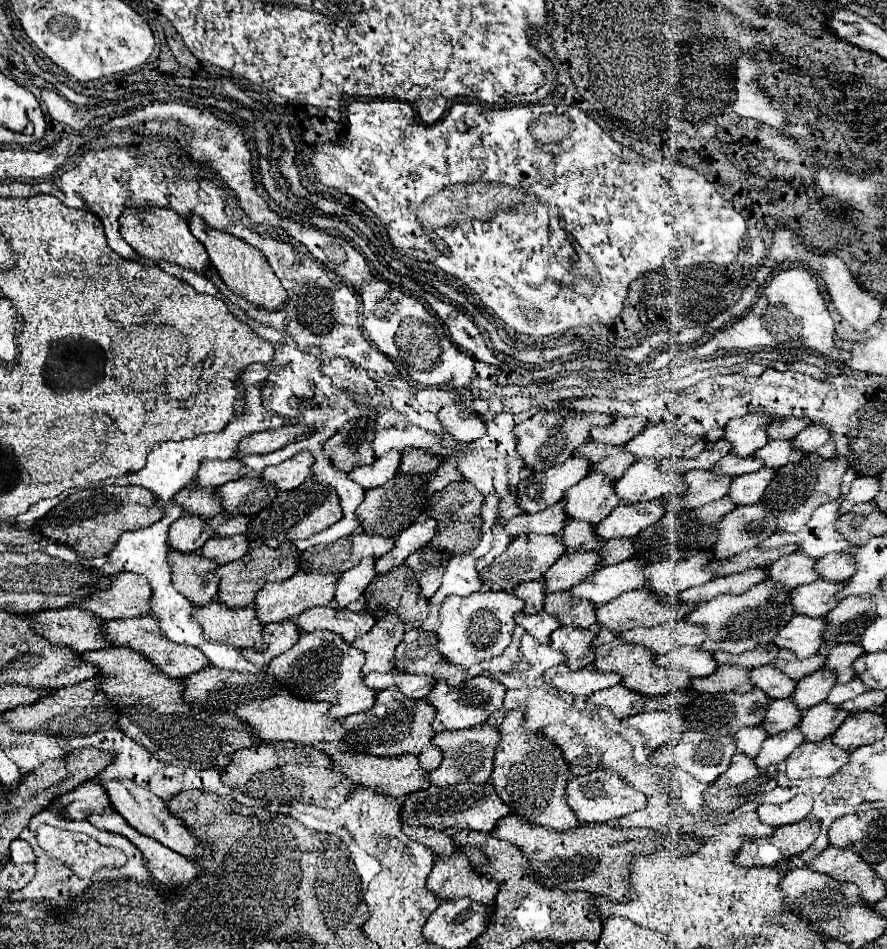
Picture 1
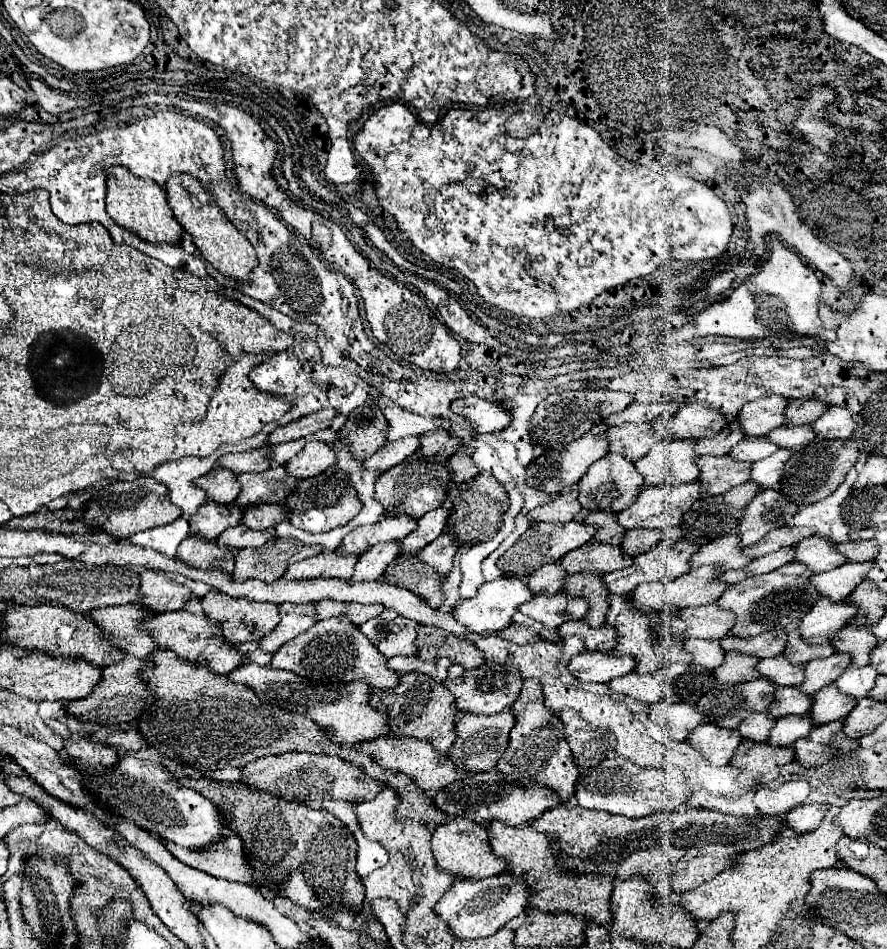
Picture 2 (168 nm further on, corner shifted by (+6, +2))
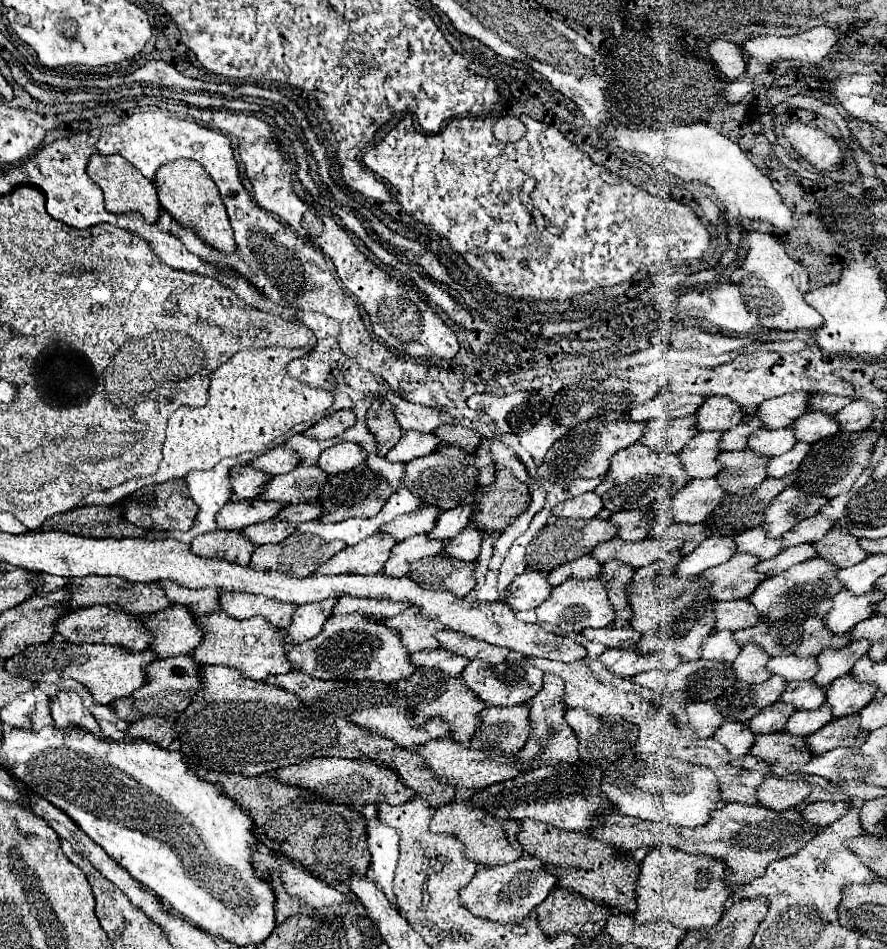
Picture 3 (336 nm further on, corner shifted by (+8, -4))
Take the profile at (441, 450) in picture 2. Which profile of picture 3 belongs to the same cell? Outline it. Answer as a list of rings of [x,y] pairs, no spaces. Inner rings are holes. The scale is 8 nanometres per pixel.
[[[452,424],[436,428],[434,434],[440,438],[440,442],[444,446],[456,446],[456,448],[464,450],[466,454],[476,452],[476,448],[478,448],[478,444],[482,440],[482,436],[478,432],[468,430],[464,426],[452,426]]]

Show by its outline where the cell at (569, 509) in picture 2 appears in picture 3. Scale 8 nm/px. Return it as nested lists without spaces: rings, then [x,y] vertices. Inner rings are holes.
[[[586,492],[578,498],[572,498],[572,500],[566,500],[558,506],[554,506],[552,516],[588,520],[588,518],[594,518],[600,510],[602,510],[602,498],[596,492]]]

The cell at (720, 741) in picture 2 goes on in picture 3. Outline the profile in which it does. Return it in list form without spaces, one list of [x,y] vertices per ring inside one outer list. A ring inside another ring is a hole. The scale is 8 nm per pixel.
[[[724,722],[712,736],[722,746],[726,746],[732,760],[738,760],[748,754],[756,736],[742,722]]]

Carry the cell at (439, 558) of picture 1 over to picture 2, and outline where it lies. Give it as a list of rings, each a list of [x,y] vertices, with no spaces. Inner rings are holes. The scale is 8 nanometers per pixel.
[[[442,534],[430,546],[422,548],[422,552],[418,556],[424,558],[426,564],[434,566],[438,570],[438,574],[446,576],[452,570],[454,554],[458,552],[458,548],[460,548],[460,544],[452,534]]]

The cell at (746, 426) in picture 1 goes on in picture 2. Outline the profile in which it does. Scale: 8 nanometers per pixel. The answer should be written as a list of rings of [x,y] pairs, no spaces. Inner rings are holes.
[[[766,396],[748,402],[740,410],[738,420],[746,436],[766,436],[786,422],[786,408],[788,400],[784,396]]]

